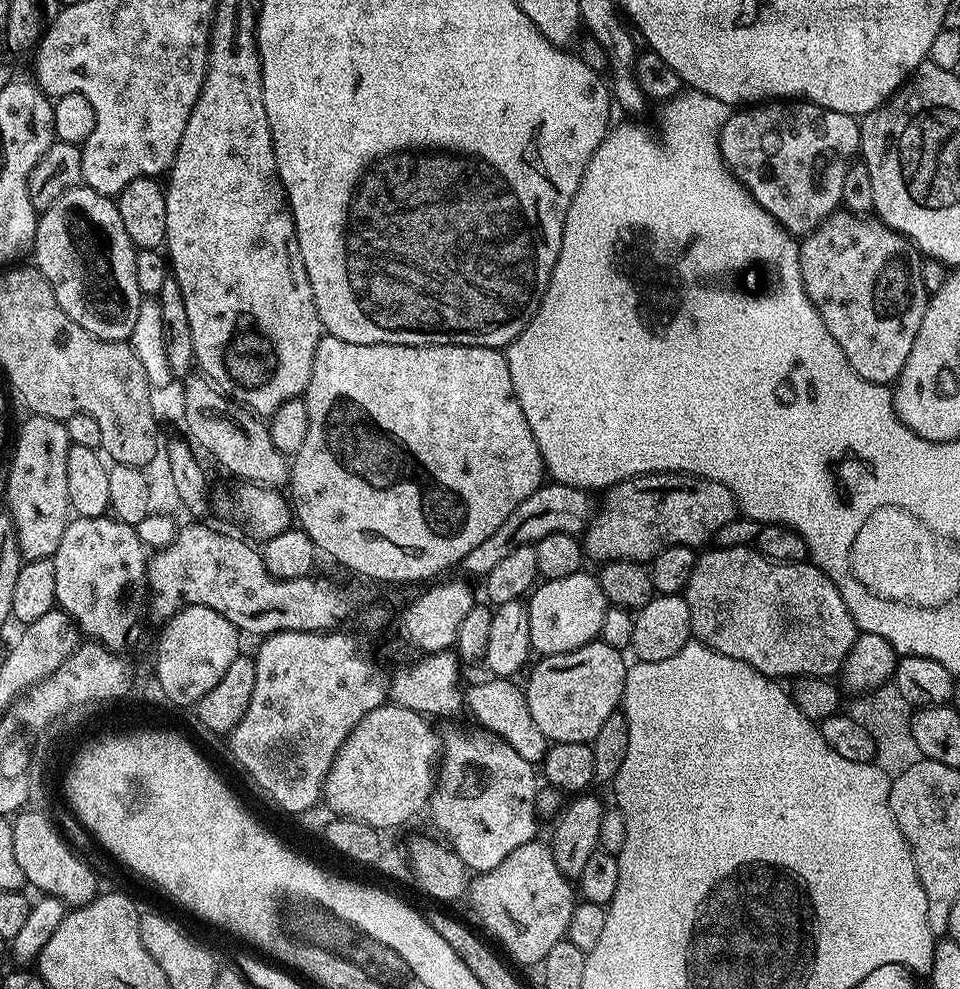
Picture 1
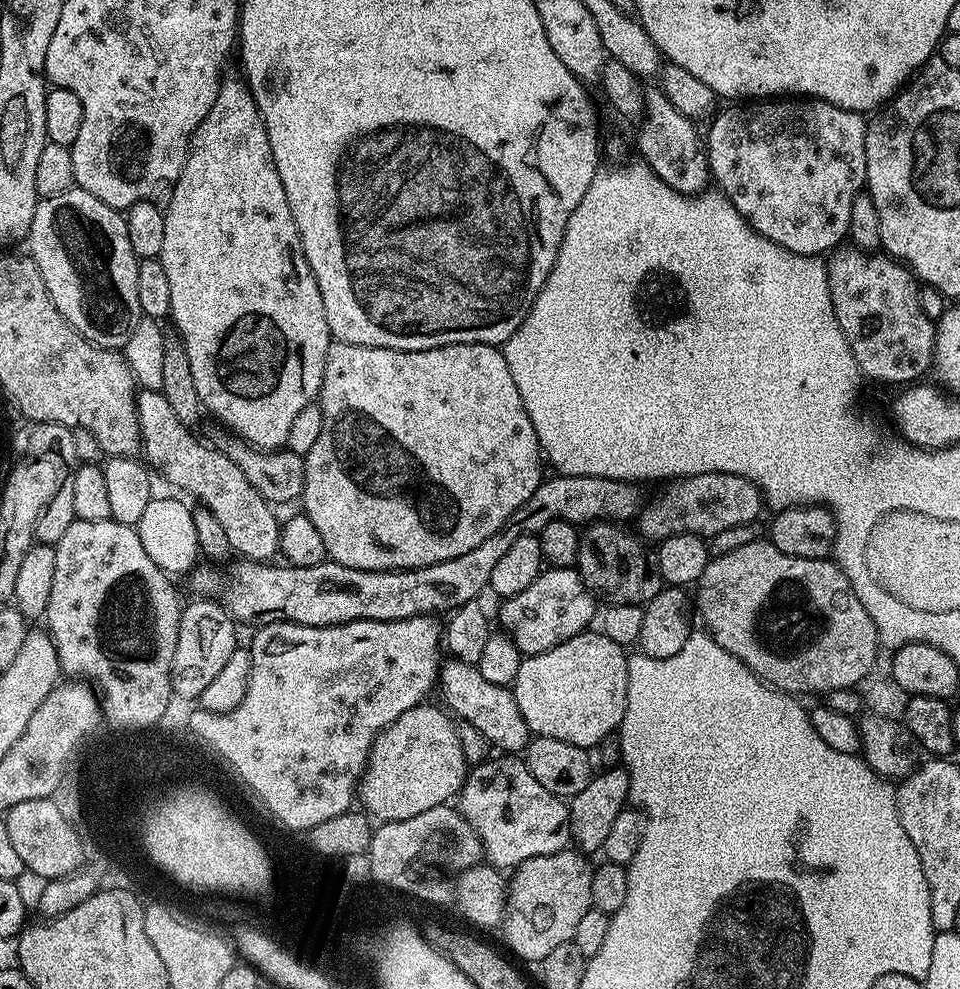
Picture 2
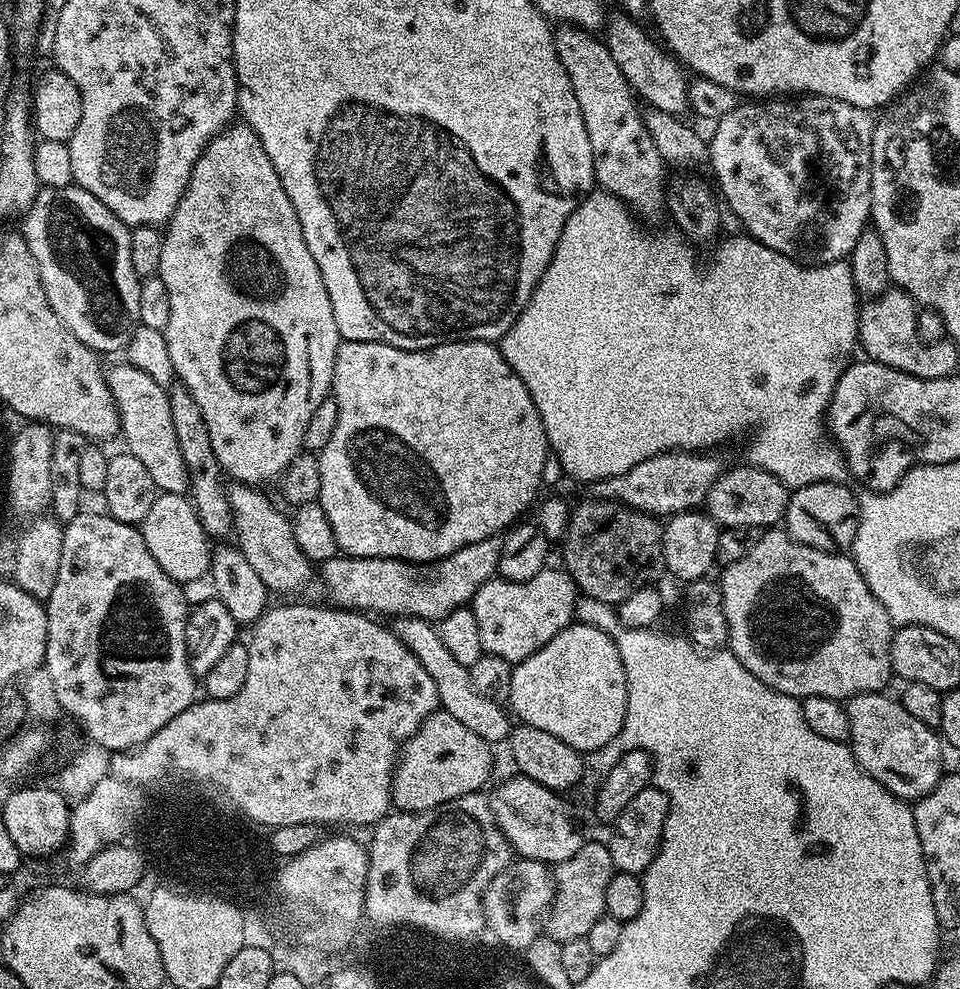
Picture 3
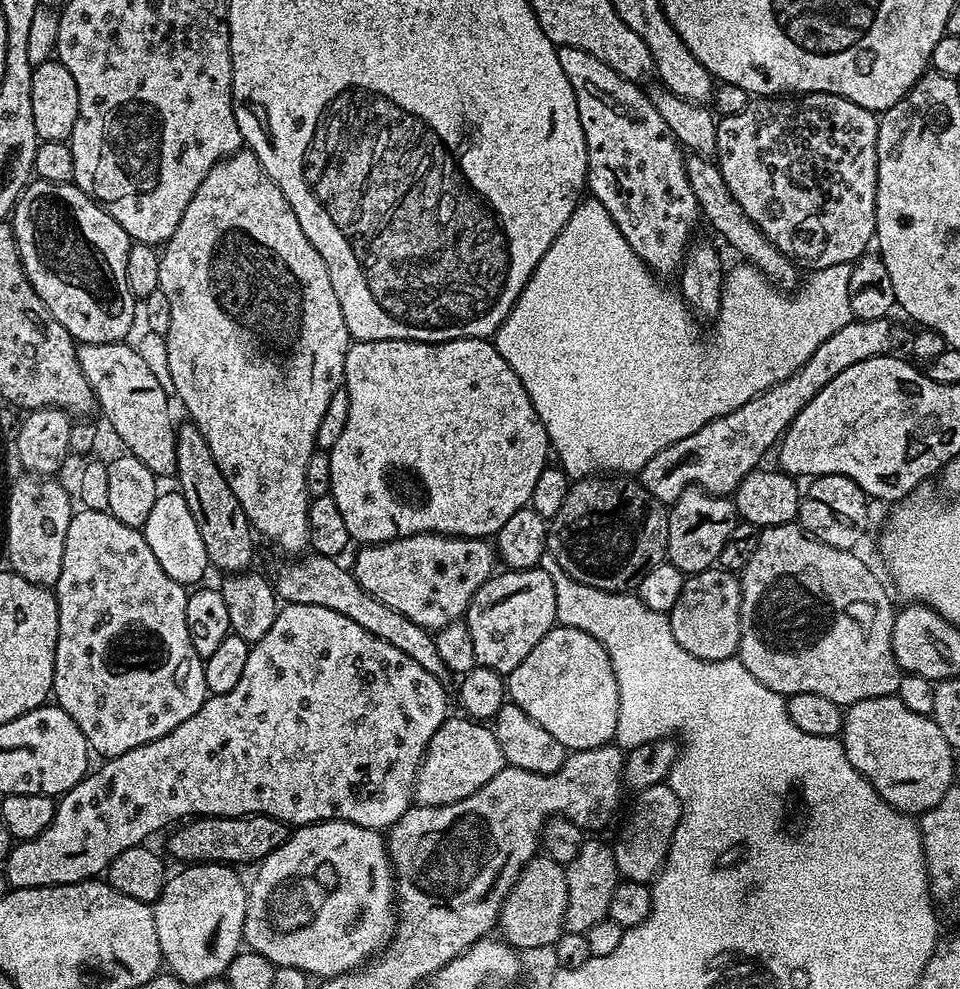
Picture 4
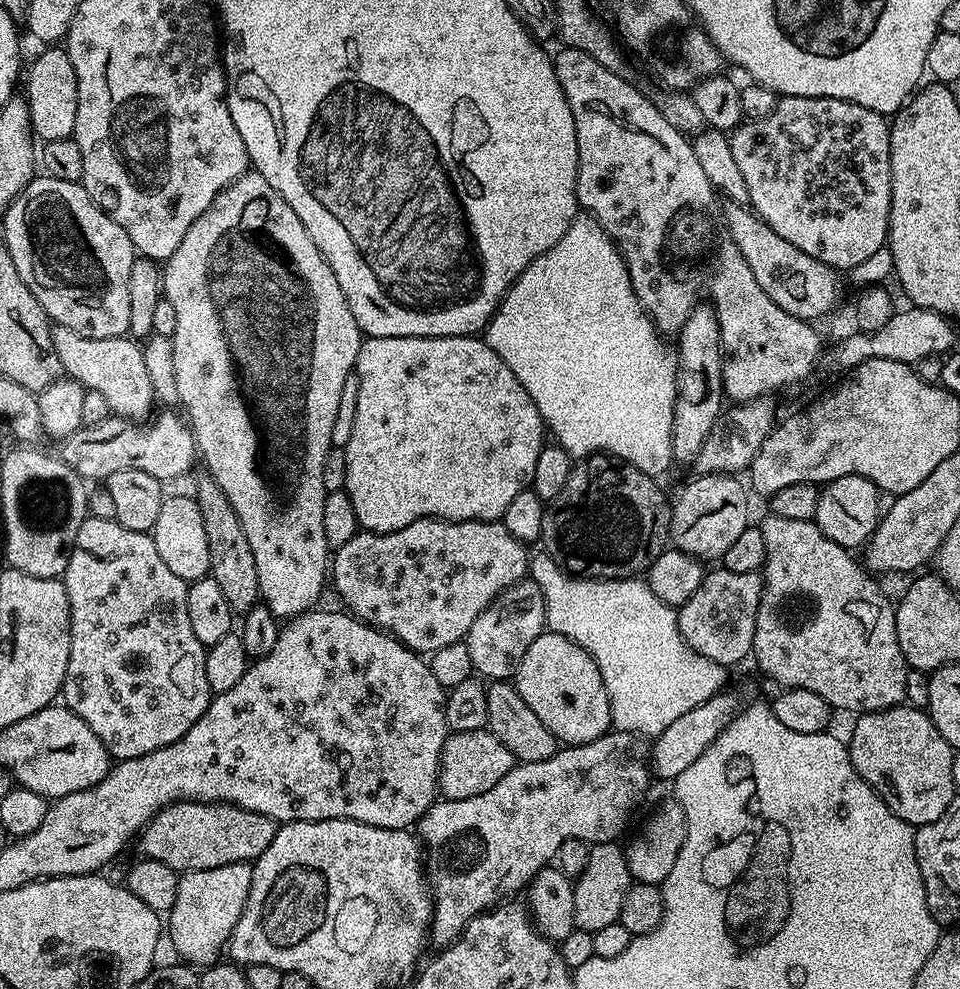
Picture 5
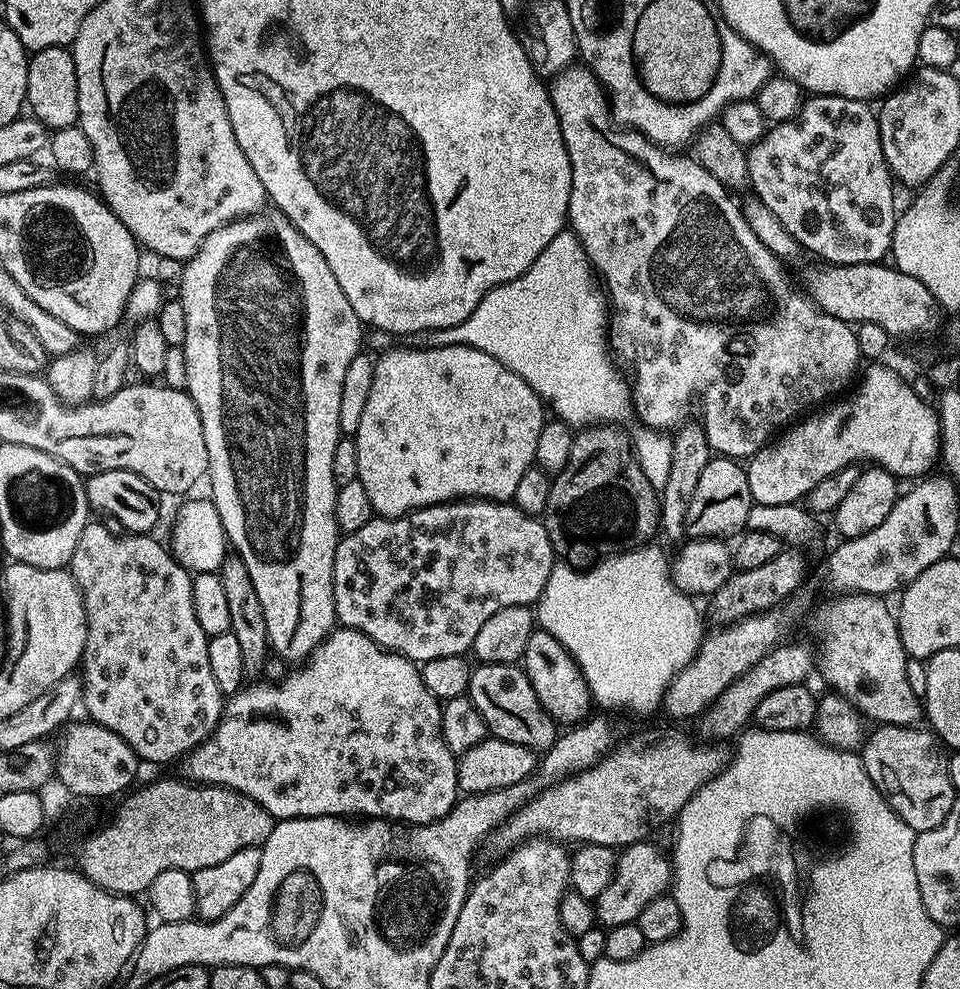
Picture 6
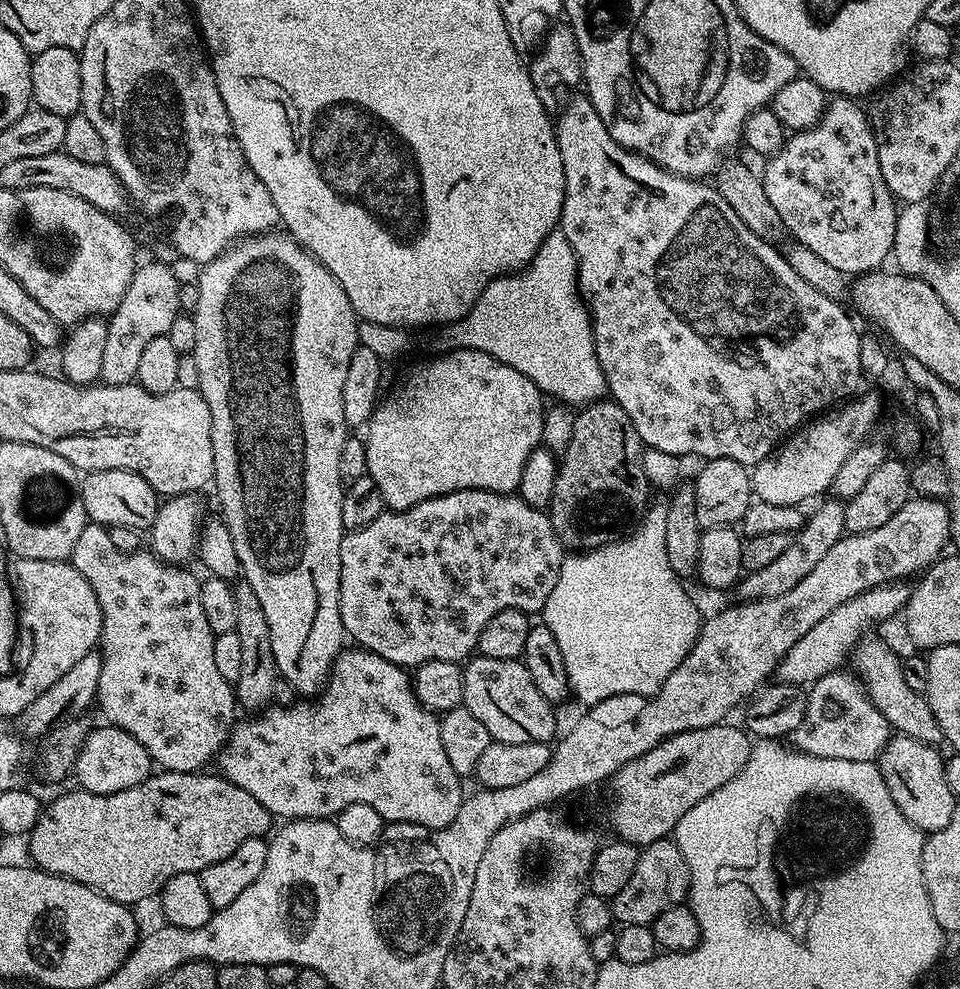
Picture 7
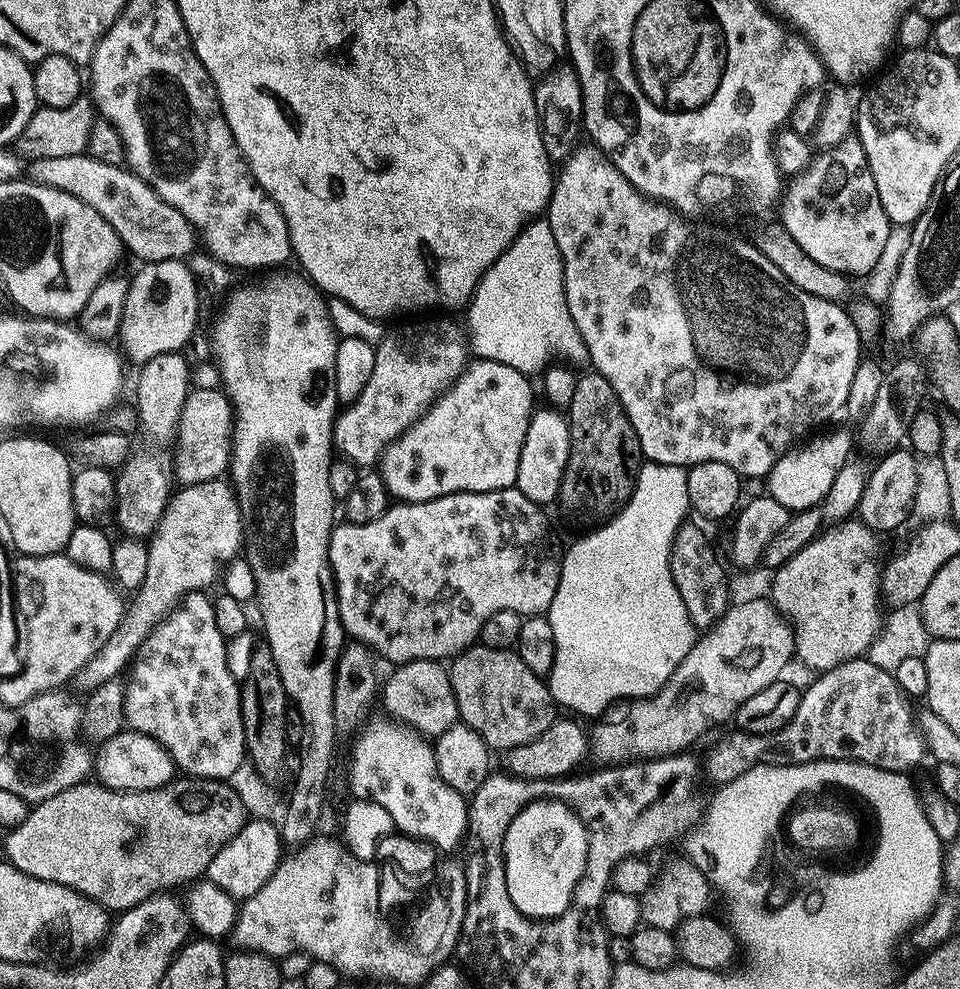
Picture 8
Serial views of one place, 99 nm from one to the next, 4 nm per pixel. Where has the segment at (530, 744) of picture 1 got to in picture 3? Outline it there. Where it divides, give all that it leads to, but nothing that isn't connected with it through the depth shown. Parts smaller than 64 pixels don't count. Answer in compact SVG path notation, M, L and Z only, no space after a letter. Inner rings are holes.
M397 616L391 621L390 627L395 636L415 654L426 674L430 674L430 679L434 681L434 690L438 690L440 708L443 711L454 714L454 718L458 718L462 726L474 730L474 734L478 734L478 738L488 744L496 746L499 745L499 740L500 743L507 741L514 727L509 709L501 701L486 698L474 690L468 668L462 666L462 662L454 662L450 650L442 646L439 631L429 621L417 616Z

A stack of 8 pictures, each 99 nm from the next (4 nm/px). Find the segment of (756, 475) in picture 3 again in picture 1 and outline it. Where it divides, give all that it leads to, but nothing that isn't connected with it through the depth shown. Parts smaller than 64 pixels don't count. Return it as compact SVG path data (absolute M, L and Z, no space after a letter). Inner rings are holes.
M651 472L649 476L634 476L612 485L607 489L606 496L608 501L604 510L593 515L592 523L586 529L587 551L596 552L600 562L651 562L658 553L675 544L699 549L738 514L734 494L725 484L687 474Z

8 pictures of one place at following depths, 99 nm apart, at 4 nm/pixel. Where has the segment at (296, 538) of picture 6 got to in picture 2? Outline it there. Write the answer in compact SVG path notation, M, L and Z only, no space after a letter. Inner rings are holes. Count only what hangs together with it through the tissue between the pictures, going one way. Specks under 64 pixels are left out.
M221 79L218 98L214 98L214 106L210 106L210 114L198 126L192 135L192 145L188 147L188 157L184 169L175 184L171 185L172 197L168 200L168 208L163 209L166 231L162 250L158 259L166 270L170 282L170 320L173 320L175 331L180 333L186 358L190 358L190 371L194 374L194 387L198 389L203 411L213 412L221 420L223 427L231 435L239 436L254 448L280 450L288 443L290 426L294 418L320 395L326 354L329 344L333 343L332 332L326 322L326 310L322 306L322 294L318 290L318 282L312 273L310 262L306 262L304 247L298 234L298 226L294 222L294 214L290 210L290 202L286 202L286 190L282 190L282 178L278 178L278 166L274 166L274 154L270 150L270 138L266 134L266 126L262 114L248 88L248 81Z

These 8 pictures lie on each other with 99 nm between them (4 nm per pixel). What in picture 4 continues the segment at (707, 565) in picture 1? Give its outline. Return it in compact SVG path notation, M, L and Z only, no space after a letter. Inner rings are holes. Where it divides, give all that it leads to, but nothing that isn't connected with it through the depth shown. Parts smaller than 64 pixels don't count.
M795 523L763 529L758 550L739 573L742 590L742 634L738 659L762 686L782 697L822 694L841 706L879 696L894 696L901 671L892 649L894 607L880 580L856 557L855 551L835 548L809 536Z

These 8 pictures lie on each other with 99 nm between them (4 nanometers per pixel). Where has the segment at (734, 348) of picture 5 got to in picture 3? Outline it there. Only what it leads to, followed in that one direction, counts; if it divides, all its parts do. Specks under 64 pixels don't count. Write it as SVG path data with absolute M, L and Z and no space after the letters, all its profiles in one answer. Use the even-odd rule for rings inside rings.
M557 27L554 39L558 58L570 78L570 86L574 86L574 98L578 98L578 107L582 109L582 122L586 122L586 134L590 138L590 150L594 154L596 184L611 196L617 196L619 200L624 201L637 217L658 215L660 208L662 212L666 204L666 163L659 156L658 149L654 146L649 131L646 130L644 112L632 87L626 82L622 70L618 70L618 62L614 62L603 39L585 32L583 28Z

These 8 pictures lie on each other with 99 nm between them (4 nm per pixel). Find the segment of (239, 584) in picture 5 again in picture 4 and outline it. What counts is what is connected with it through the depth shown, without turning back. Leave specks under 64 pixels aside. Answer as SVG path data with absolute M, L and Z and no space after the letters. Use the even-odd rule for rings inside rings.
M191 422L181 423L176 429L174 480L180 483L178 490L186 498L186 506L190 506L190 514L194 514L198 534L202 534L202 542L206 545L209 565L221 574L247 573L253 567L252 555L256 552L252 545L252 523L246 518L246 510L242 510L238 498L234 498L234 490L226 486L226 478L222 478L222 470L218 470L218 462L214 462L206 438L202 438L202 430Z

